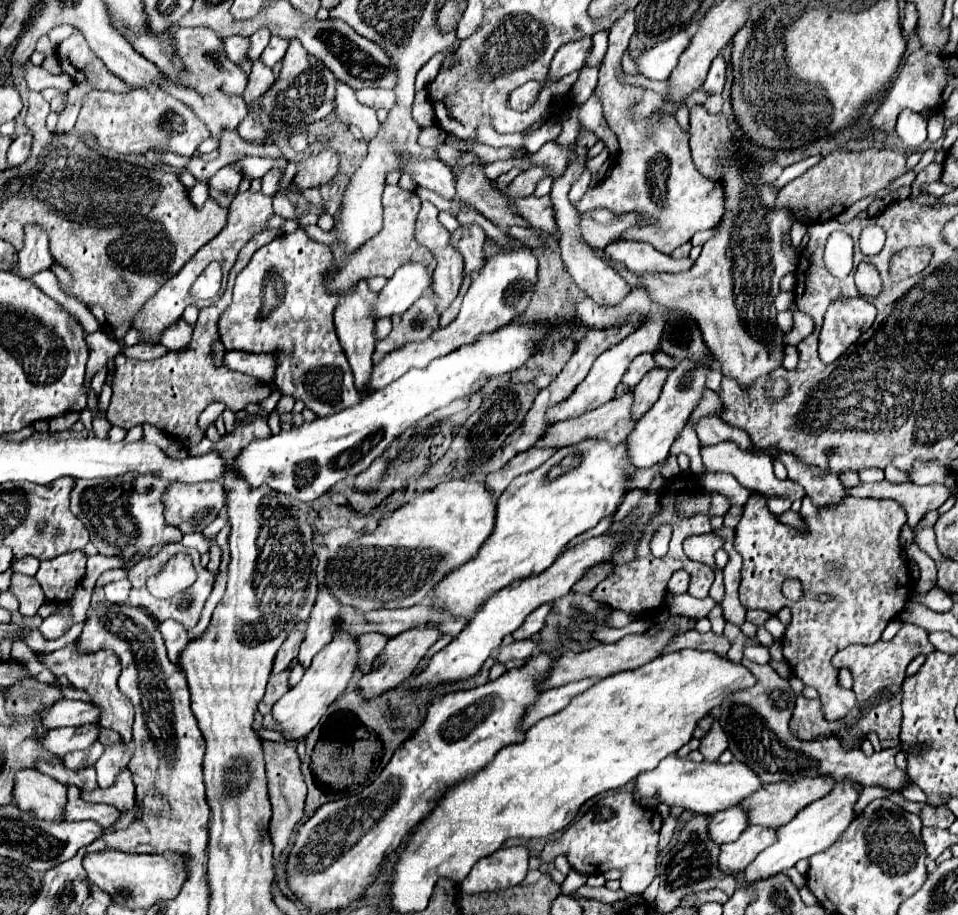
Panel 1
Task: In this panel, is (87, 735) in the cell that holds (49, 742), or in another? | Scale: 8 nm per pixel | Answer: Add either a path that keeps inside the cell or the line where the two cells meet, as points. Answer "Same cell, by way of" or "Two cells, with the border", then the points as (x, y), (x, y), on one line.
Same cell, by way of (65, 745)

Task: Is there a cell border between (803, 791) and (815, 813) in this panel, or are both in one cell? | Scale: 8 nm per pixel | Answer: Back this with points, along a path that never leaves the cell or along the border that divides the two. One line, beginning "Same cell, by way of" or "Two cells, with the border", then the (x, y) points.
Two cells, with the border (776, 829), (790, 822), (806, 806), (830, 794), (834, 789), (835, 783)

